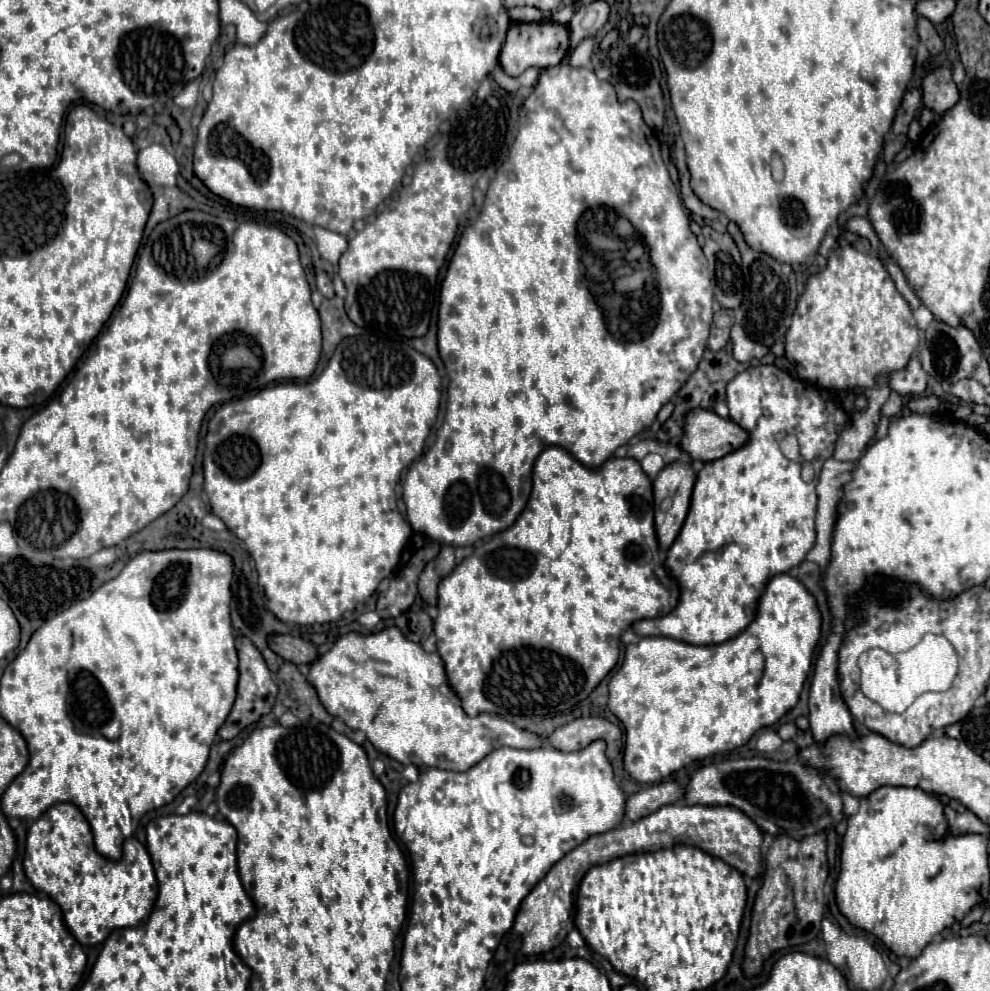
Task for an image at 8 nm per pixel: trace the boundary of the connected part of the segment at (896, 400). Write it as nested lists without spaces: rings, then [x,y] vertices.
[[[892,392],[890,398],[888,398],[888,402],[884,404],[882,412],[884,412],[884,416],[888,416],[888,418],[900,416],[900,412],[902,412],[902,396],[896,394],[896,392]]]

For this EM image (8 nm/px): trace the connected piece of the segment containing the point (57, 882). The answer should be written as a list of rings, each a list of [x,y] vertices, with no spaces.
[[[70,802],[54,804],[50,810],[46,810],[28,830],[28,842],[26,842],[26,858],[24,858],[24,870],[30,882],[44,890],[64,912],[66,928],[74,934],[74,938],[84,946],[96,946],[104,942],[112,930],[118,928],[134,928],[142,926],[146,918],[150,916],[158,890],[154,888],[154,866],[150,860],[148,850],[136,840],[130,840],[128,844],[128,862],[112,862],[96,852],[94,838],[90,834],[90,824],[86,822],[84,814]]]

